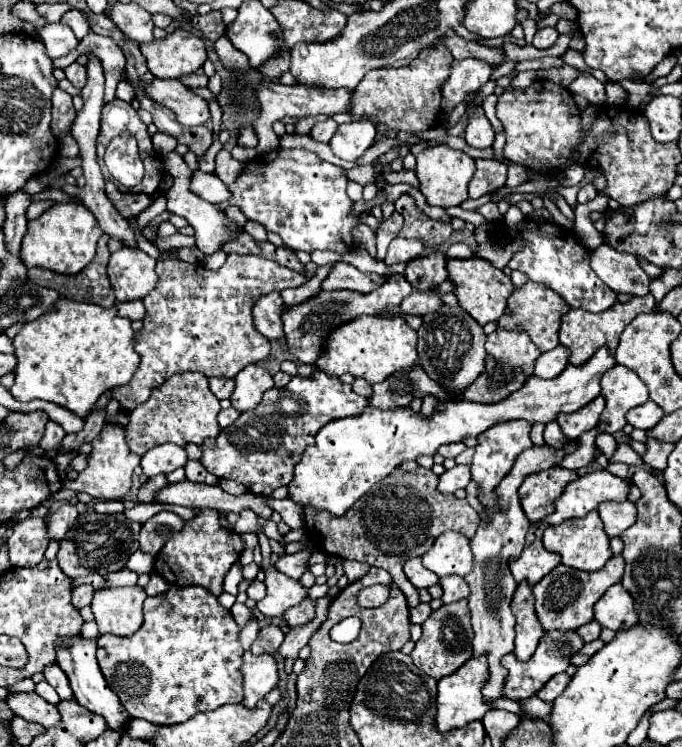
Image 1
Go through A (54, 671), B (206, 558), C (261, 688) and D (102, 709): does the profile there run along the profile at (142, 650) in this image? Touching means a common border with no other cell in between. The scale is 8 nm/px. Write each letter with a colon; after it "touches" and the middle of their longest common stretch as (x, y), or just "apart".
A: apart
B: touches (197, 585)
C: touches (242, 677)
D: touches (106, 682)

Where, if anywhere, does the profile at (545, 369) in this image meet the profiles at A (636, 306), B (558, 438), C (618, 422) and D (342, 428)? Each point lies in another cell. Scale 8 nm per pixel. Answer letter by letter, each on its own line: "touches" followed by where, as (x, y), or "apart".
A: touches (568, 349)
B: apart
C: apart
D: touches (551, 377)

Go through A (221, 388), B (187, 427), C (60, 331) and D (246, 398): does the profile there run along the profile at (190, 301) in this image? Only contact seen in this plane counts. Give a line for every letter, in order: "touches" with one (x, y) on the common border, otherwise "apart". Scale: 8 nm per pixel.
A: touches (221, 377)
B: touches (166, 379)
C: touches (137, 365)
D: touches (243, 369)

